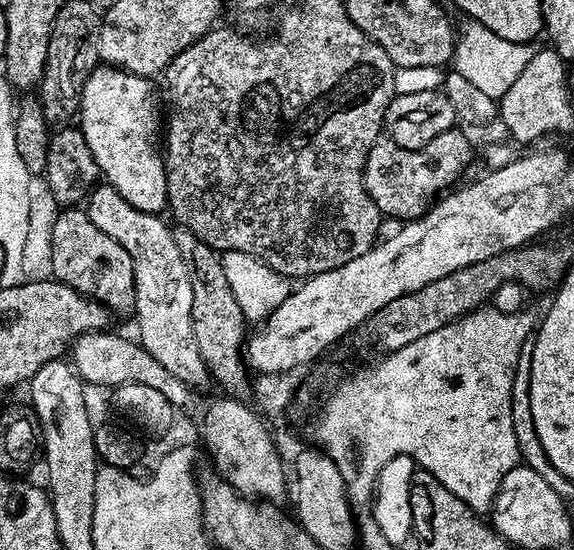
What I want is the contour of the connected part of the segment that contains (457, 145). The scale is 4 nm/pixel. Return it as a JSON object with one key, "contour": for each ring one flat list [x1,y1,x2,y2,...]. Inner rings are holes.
{"contour":[[454,127,443,131,443,135,435,135,435,139,421,149,404,149,388,139,374,143,367,155,363,176,367,195,371,195,382,215,398,217,401,223,416,221,446,190,462,180,460,177,473,157,473,149,459,130]]}

